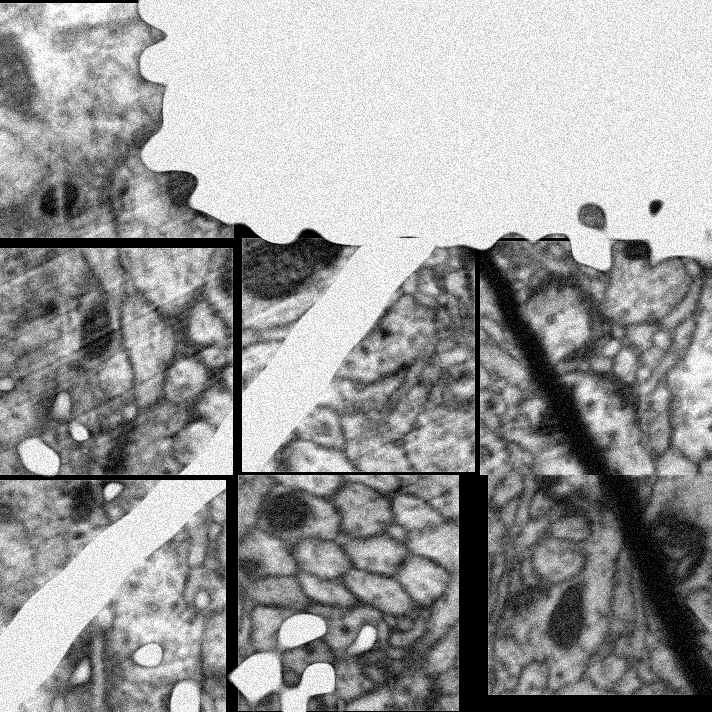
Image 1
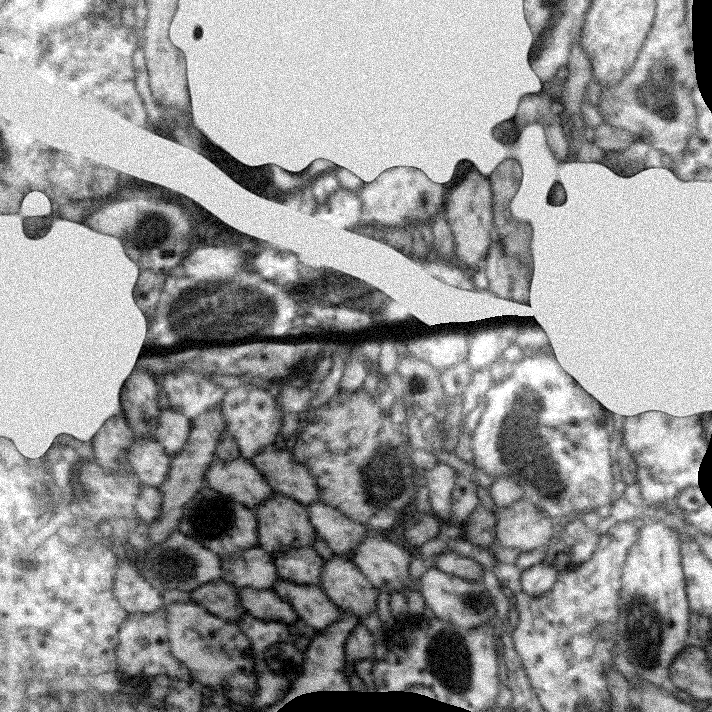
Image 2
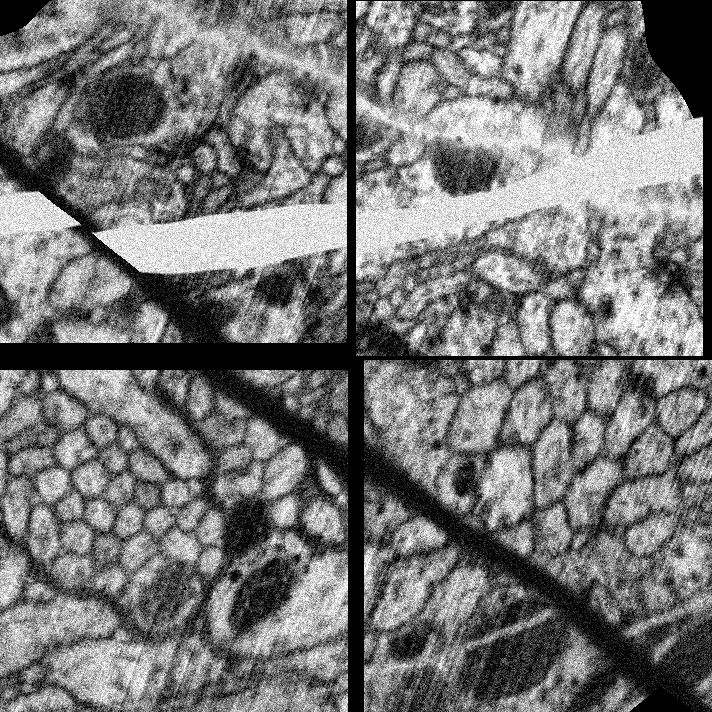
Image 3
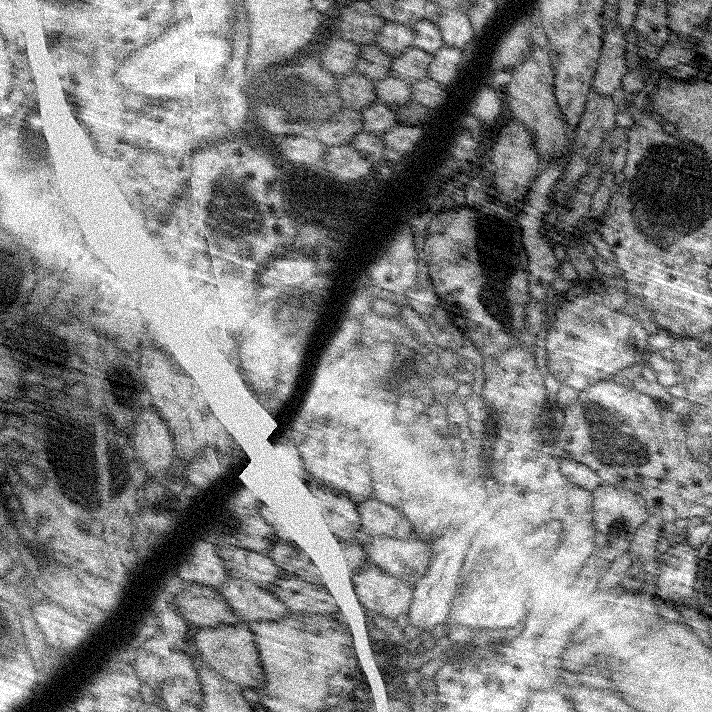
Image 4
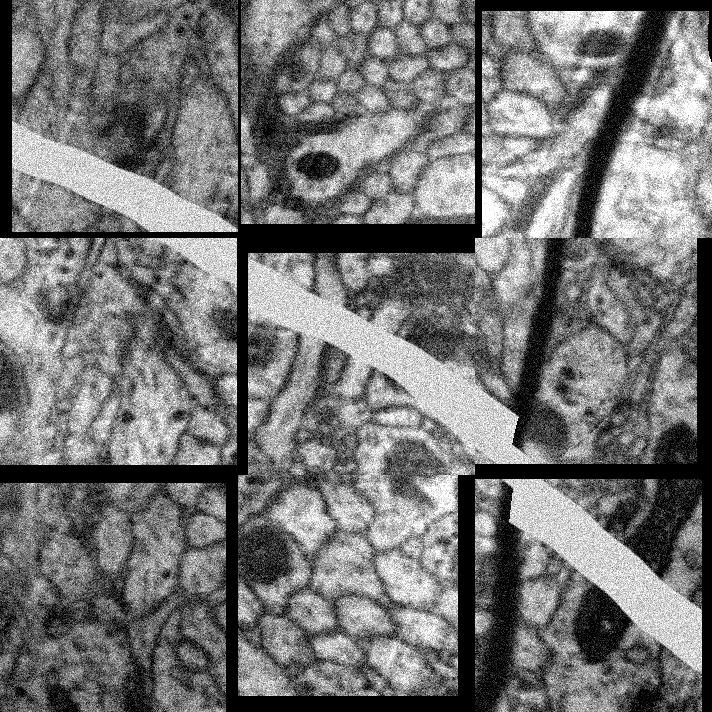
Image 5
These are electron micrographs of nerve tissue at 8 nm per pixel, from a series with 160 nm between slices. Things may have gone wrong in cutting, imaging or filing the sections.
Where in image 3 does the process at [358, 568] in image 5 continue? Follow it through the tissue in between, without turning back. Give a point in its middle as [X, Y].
[531, 409]

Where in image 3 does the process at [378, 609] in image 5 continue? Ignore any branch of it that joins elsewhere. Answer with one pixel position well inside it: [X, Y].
[569, 380]

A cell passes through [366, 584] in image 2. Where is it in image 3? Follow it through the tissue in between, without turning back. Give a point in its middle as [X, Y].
[572, 330]

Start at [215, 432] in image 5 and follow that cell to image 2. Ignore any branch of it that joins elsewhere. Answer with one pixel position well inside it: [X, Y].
[192, 396]

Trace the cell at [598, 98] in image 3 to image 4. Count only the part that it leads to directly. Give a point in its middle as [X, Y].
[606, 708]

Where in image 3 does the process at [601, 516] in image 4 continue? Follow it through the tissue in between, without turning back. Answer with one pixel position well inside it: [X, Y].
[419, 86]

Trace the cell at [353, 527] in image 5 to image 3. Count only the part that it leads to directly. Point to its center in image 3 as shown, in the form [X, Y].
[476, 421]

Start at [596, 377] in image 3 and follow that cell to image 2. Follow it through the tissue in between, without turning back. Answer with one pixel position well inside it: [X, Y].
[314, 606]

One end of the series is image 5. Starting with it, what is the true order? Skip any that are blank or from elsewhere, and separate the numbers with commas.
5, 2, 1, 4, 3

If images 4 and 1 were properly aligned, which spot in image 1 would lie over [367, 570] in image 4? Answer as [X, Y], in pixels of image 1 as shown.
[391, 549]

